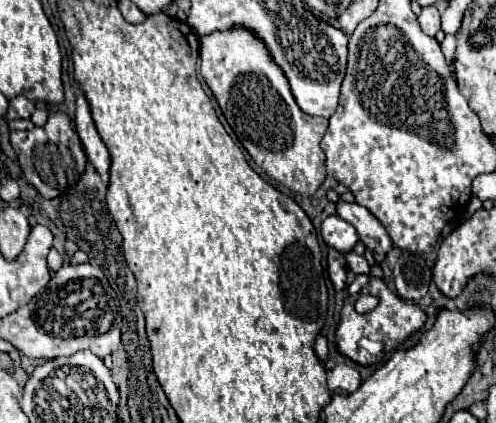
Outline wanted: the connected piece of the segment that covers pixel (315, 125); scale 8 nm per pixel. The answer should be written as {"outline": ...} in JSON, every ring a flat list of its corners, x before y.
{"outline":[[247,28,221,30,199,38,199,56,201,76,253,162,295,194,313,196,327,176,321,150,327,120,309,116,297,106,287,76,271,58,265,42]]}

